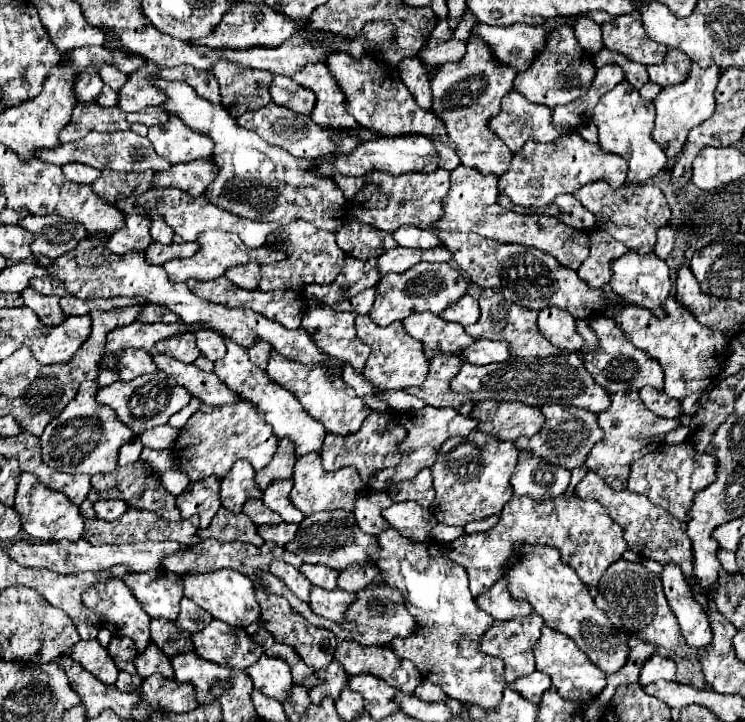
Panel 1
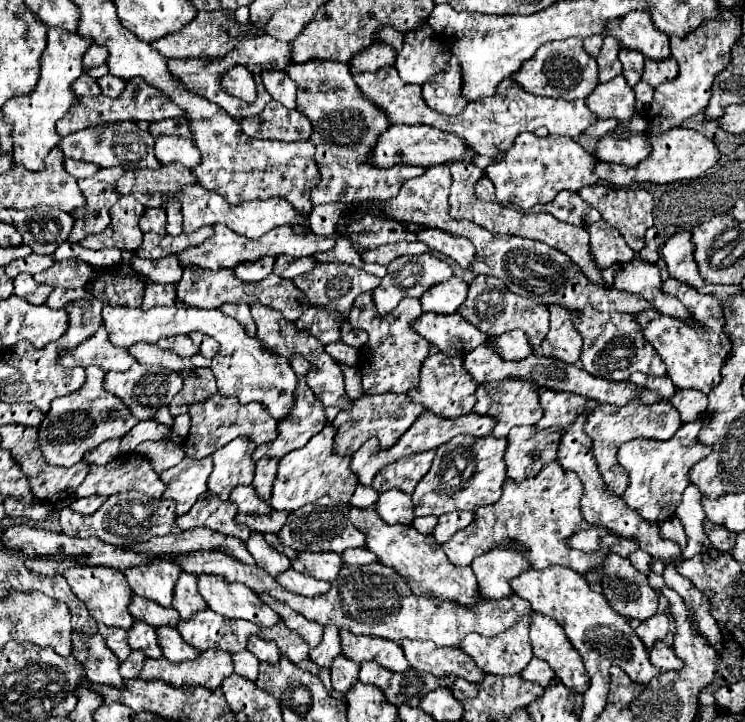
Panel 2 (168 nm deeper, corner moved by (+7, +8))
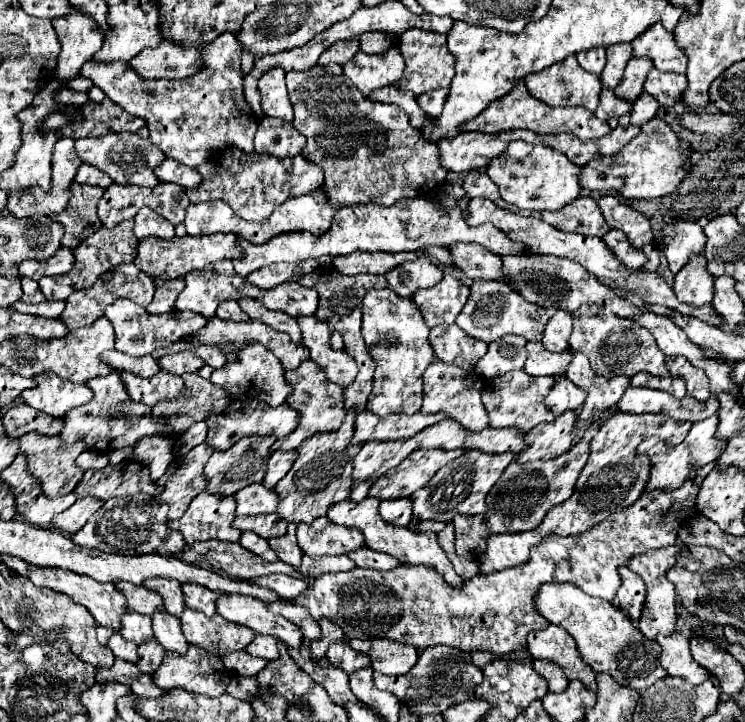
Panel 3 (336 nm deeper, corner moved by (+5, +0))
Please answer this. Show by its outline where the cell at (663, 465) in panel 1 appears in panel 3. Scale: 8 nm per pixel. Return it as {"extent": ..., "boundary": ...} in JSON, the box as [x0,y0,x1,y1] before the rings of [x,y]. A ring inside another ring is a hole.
{"extent":[637,416,725,492],"boundary":[[[711,416],[707,420],[693,424],[687,438],[679,446],[667,446],[663,440],[659,440],[655,436],[643,440],[637,448],[637,456],[645,454],[651,460],[651,472],[649,472],[649,482],[647,482],[645,492],[651,492],[651,490],[657,490],[657,488],[671,492],[671,490],[679,488],[685,480],[689,480],[691,470],[699,470],[705,464],[717,460],[721,456],[721,452],[725,450],[725,442],[715,438],[715,428],[717,428],[717,416]]]}

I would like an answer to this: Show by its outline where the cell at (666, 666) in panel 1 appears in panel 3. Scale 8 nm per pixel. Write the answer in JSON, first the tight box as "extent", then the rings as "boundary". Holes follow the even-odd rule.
{"extent":[657,636,709,684],"boundary":[[[657,636],[657,644],[661,646],[659,662],[669,676],[681,676],[691,684],[701,684],[709,678],[709,672],[693,660],[689,652],[689,640],[685,636]]]}

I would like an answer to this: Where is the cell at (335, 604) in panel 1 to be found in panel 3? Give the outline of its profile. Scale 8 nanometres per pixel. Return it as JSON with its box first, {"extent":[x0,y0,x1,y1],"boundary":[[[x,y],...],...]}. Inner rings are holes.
{"extent":[251,574,309,600],"boundary":[[[269,574],[269,576],[263,576],[259,580],[251,580],[251,582],[263,586],[263,588],[269,588],[269,590],[273,590],[279,596],[289,598],[289,600],[297,598],[299,594],[303,594],[309,588],[309,584],[305,580],[293,578],[293,576],[287,576],[287,574]]]}

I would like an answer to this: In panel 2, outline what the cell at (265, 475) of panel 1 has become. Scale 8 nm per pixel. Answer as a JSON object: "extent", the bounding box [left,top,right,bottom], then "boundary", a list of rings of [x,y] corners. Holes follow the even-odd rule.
{"extent":[253,356,329,462],"boundary":[[[293,356],[293,358],[289,360],[289,364],[291,364],[291,368],[295,370],[295,374],[297,374],[297,378],[299,378],[297,390],[295,390],[293,408],[289,410],[289,414],[287,414],[283,420],[279,420],[279,436],[277,436],[275,440],[271,440],[269,444],[257,446],[257,450],[253,452],[253,460],[255,460],[255,462],[257,462],[259,458],[265,458],[265,456],[275,456],[277,460],[281,460],[285,454],[289,454],[291,450],[301,448],[305,442],[309,442],[309,440],[313,438],[313,434],[319,434],[319,432],[329,424],[327,418],[325,418],[325,408],[323,408],[321,400],[317,400],[317,396],[313,396],[313,390],[307,386],[307,380],[305,380],[305,376],[307,376],[311,364],[309,364],[303,356]]]}

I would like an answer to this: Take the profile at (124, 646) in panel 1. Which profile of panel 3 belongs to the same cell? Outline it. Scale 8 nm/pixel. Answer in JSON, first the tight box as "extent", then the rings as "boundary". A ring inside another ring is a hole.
{"extent":[107,632,137,662],"boundary":[[[113,632],[113,636],[109,638],[107,646],[111,648],[111,652],[127,662],[137,662],[137,644],[131,644],[129,640],[125,640],[119,632]]]}

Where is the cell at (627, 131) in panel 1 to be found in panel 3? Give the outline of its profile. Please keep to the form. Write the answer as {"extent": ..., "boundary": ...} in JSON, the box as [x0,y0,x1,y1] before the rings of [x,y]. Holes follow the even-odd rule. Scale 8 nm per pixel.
{"extent":[595,88,633,120],"boundary":[[[603,88],[601,90],[601,102],[595,110],[595,116],[601,120],[611,120],[611,118],[621,118],[625,114],[629,114],[633,108],[631,102],[627,100],[619,100],[619,96],[613,94],[613,90]]]}

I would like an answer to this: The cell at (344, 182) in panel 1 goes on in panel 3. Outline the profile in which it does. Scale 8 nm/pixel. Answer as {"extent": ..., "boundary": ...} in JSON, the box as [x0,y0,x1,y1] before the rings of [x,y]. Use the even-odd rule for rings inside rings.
{"extent":[287,64,447,206],"boundary":[[[339,64],[287,72],[287,90],[295,110],[293,126],[307,138],[303,154],[325,172],[321,190],[329,204],[377,202],[391,206],[405,198],[429,194],[445,180],[447,170],[439,164],[439,148],[419,136],[399,106],[371,102],[363,96]]]}

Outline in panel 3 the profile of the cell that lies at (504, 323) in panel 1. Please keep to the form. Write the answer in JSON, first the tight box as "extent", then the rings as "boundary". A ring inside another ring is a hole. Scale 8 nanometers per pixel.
{"extent":[457,280,549,342],"boundary":[[[475,280],[471,284],[471,294],[467,304],[463,306],[461,314],[457,316],[457,326],[465,330],[469,336],[483,340],[483,342],[493,342],[499,336],[507,334],[517,334],[517,336],[527,336],[527,340],[541,342],[543,332],[549,320],[549,312],[539,308],[537,304],[531,304],[523,300],[507,282],[501,280]]]}

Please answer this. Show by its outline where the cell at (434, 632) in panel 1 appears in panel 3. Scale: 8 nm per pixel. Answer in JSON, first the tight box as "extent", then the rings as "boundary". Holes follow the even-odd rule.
{"extent":[327,496,465,588],"boundary":[[[367,496],[363,502],[353,502],[353,500],[345,500],[341,504],[335,504],[329,508],[327,516],[331,522],[335,524],[343,524],[347,528],[357,528],[363,532],[365,536],[365,546],[371,548],[371,550],[377,550],[377,552],[385,552],[389,556],[395,556],[401,564],[407,564],[407,566],[427,566],[427,568],[435,568],[443,580],[447,584],[451,584],[453,588],[461,588],[465,584],[465,580],[453,570],[451,562],[447,560],[447,556],[443,554],[443,550],[439,548],[437,544],[437,534],[433,532],[425,532],[425,534],[417,534],[413,530],[407,530],[407,528],[393,528],[391,524],[387,524],[381,516],[379,516],[379,498],[371,498]]]}

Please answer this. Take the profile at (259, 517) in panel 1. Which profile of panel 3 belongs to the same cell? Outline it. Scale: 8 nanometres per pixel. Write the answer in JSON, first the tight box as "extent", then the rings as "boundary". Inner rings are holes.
{"extent":[235,484,279,516],"boundary":[[[251,484],[235,494],[235,502],[239,516],[259,516],[275,512],[279,496],[263,484]]]}

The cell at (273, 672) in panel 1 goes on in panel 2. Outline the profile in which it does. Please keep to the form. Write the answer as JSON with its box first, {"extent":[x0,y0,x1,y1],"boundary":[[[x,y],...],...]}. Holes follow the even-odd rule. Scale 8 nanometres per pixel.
{"extent":[247,636,279,664],"boundary":[[[251,636],[247,648],[249,648],[261,662],[277,664],[277,660],[279,660],[279,648],[277,648],[277,644],[273,644],[273,640],[263,640],[263,638],[259,638],[259,636]]]}

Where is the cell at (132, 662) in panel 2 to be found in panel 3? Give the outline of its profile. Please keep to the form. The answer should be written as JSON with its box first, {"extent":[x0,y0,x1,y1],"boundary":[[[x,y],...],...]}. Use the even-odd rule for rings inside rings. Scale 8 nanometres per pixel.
{"extent":[137,638,165,674],"boundary":[[[151,638],[151,640],[145,642],[143,646],[139,646],[137,654],[139,654],[139,660],[137,660],[139,670],[141,670],[143,674],[153,674],[155,668],[159,668],[165,650],[161,648],[161,644],[159,644],[157,640]]]}

